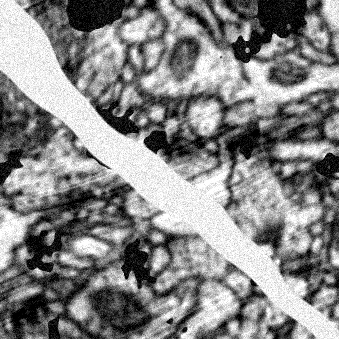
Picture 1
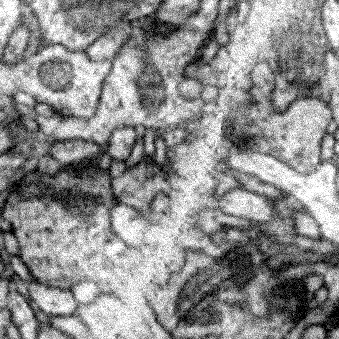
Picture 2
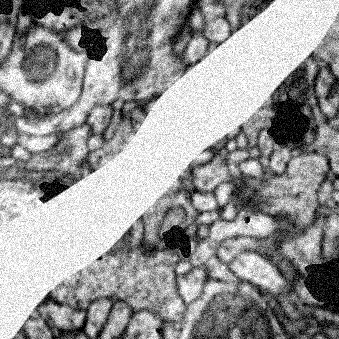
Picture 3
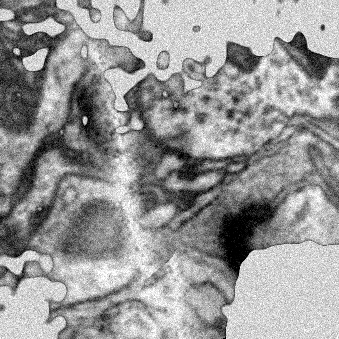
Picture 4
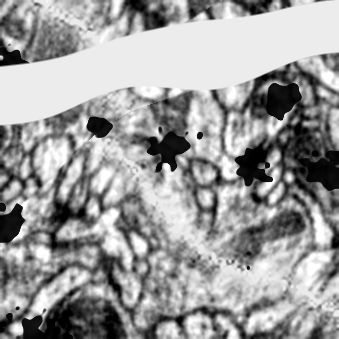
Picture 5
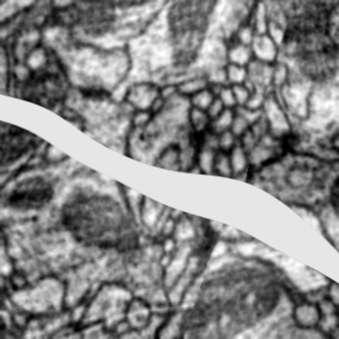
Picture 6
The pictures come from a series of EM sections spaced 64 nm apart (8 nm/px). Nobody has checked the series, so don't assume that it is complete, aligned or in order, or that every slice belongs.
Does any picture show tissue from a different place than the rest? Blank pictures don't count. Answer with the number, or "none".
4

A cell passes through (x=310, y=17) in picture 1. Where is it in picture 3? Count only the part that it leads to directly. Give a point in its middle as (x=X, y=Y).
(x=0, y=44)

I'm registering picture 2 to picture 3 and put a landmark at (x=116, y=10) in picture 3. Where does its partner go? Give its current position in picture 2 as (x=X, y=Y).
(x=125, y=23)

